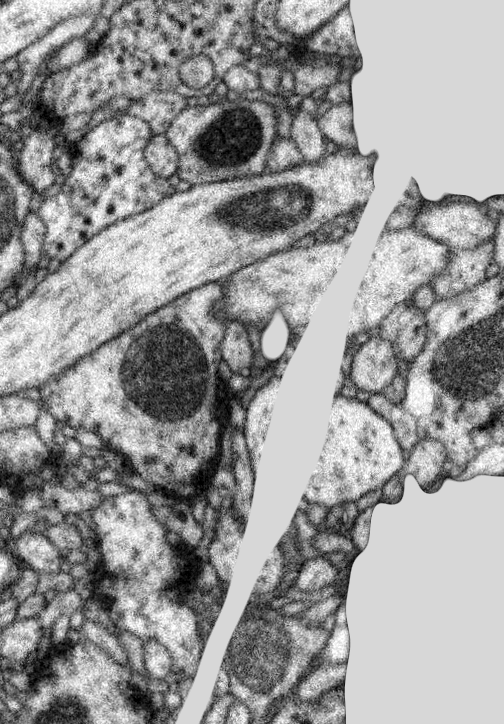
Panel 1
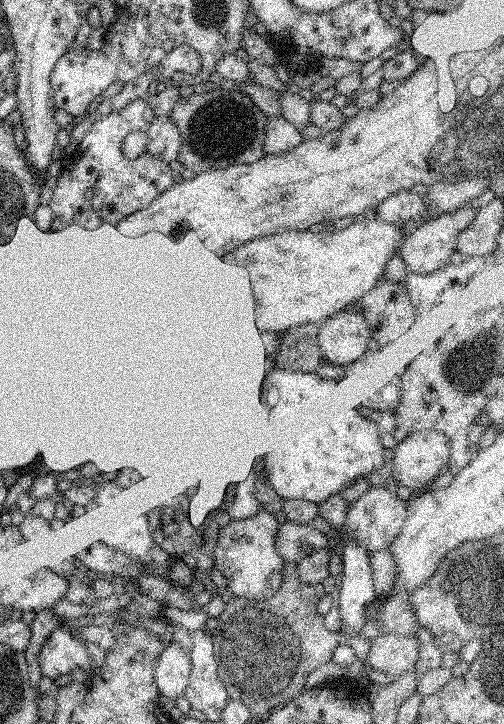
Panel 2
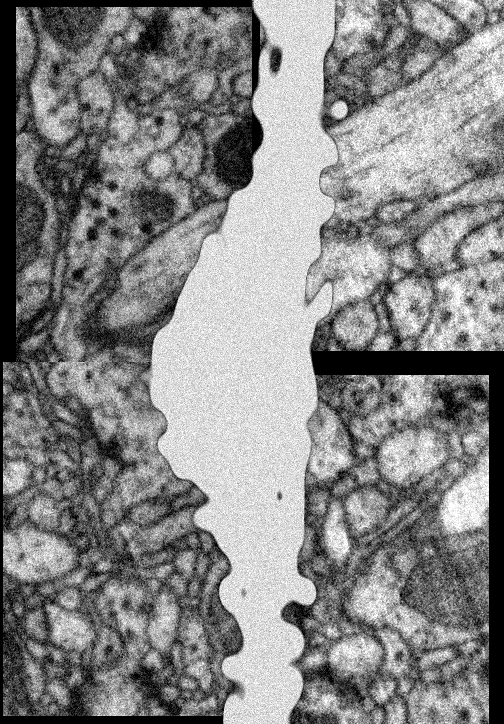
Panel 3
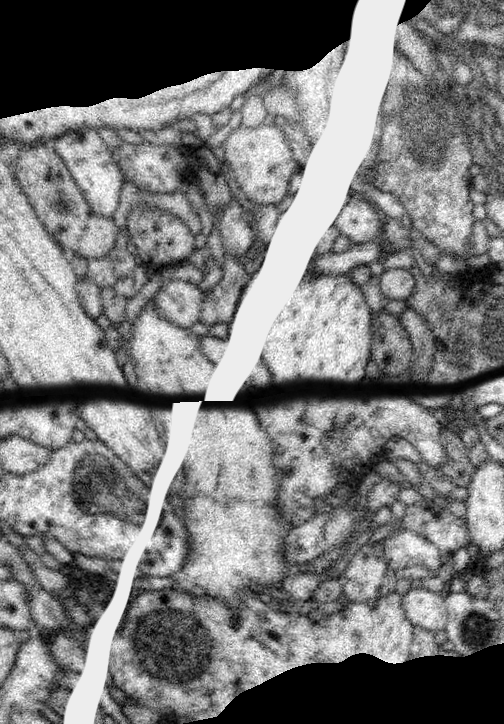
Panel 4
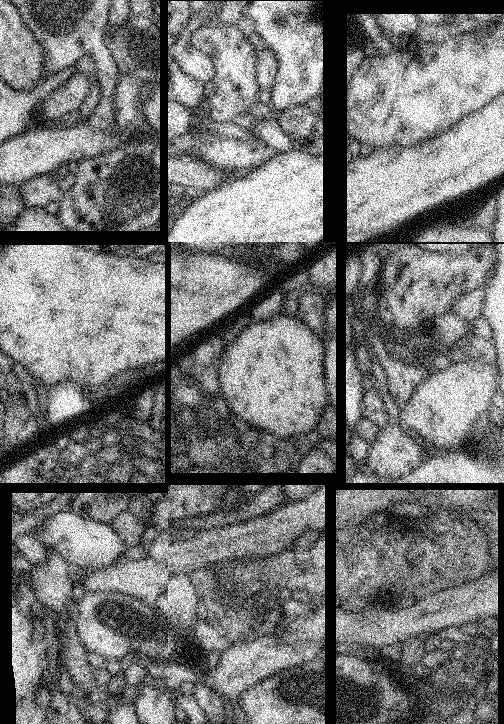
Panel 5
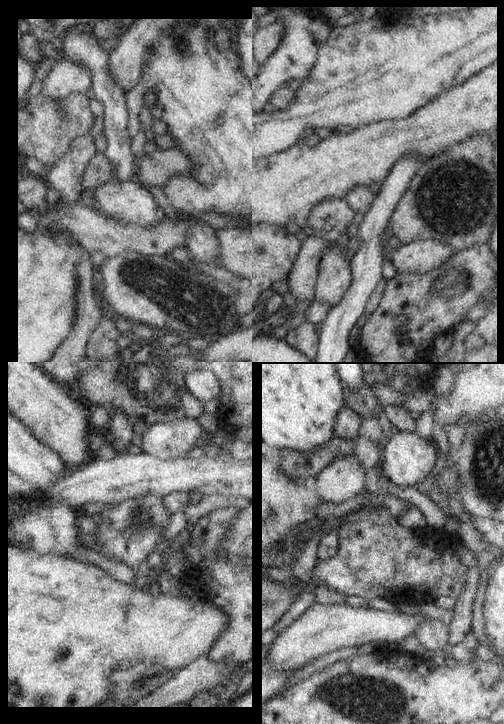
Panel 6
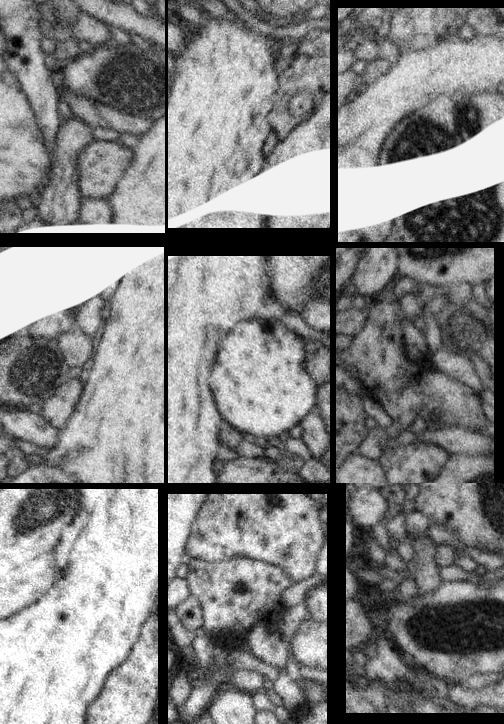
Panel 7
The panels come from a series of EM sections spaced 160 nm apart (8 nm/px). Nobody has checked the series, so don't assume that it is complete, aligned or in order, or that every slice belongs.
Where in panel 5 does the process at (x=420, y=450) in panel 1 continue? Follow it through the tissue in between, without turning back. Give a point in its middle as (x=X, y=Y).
(x=444, y=409)

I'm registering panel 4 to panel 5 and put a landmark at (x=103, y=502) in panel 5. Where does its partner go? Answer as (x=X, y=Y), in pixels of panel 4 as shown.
(x=438, y=464)

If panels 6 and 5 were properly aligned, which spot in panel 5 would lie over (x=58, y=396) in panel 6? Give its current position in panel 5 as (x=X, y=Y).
(x=46, y=49)

